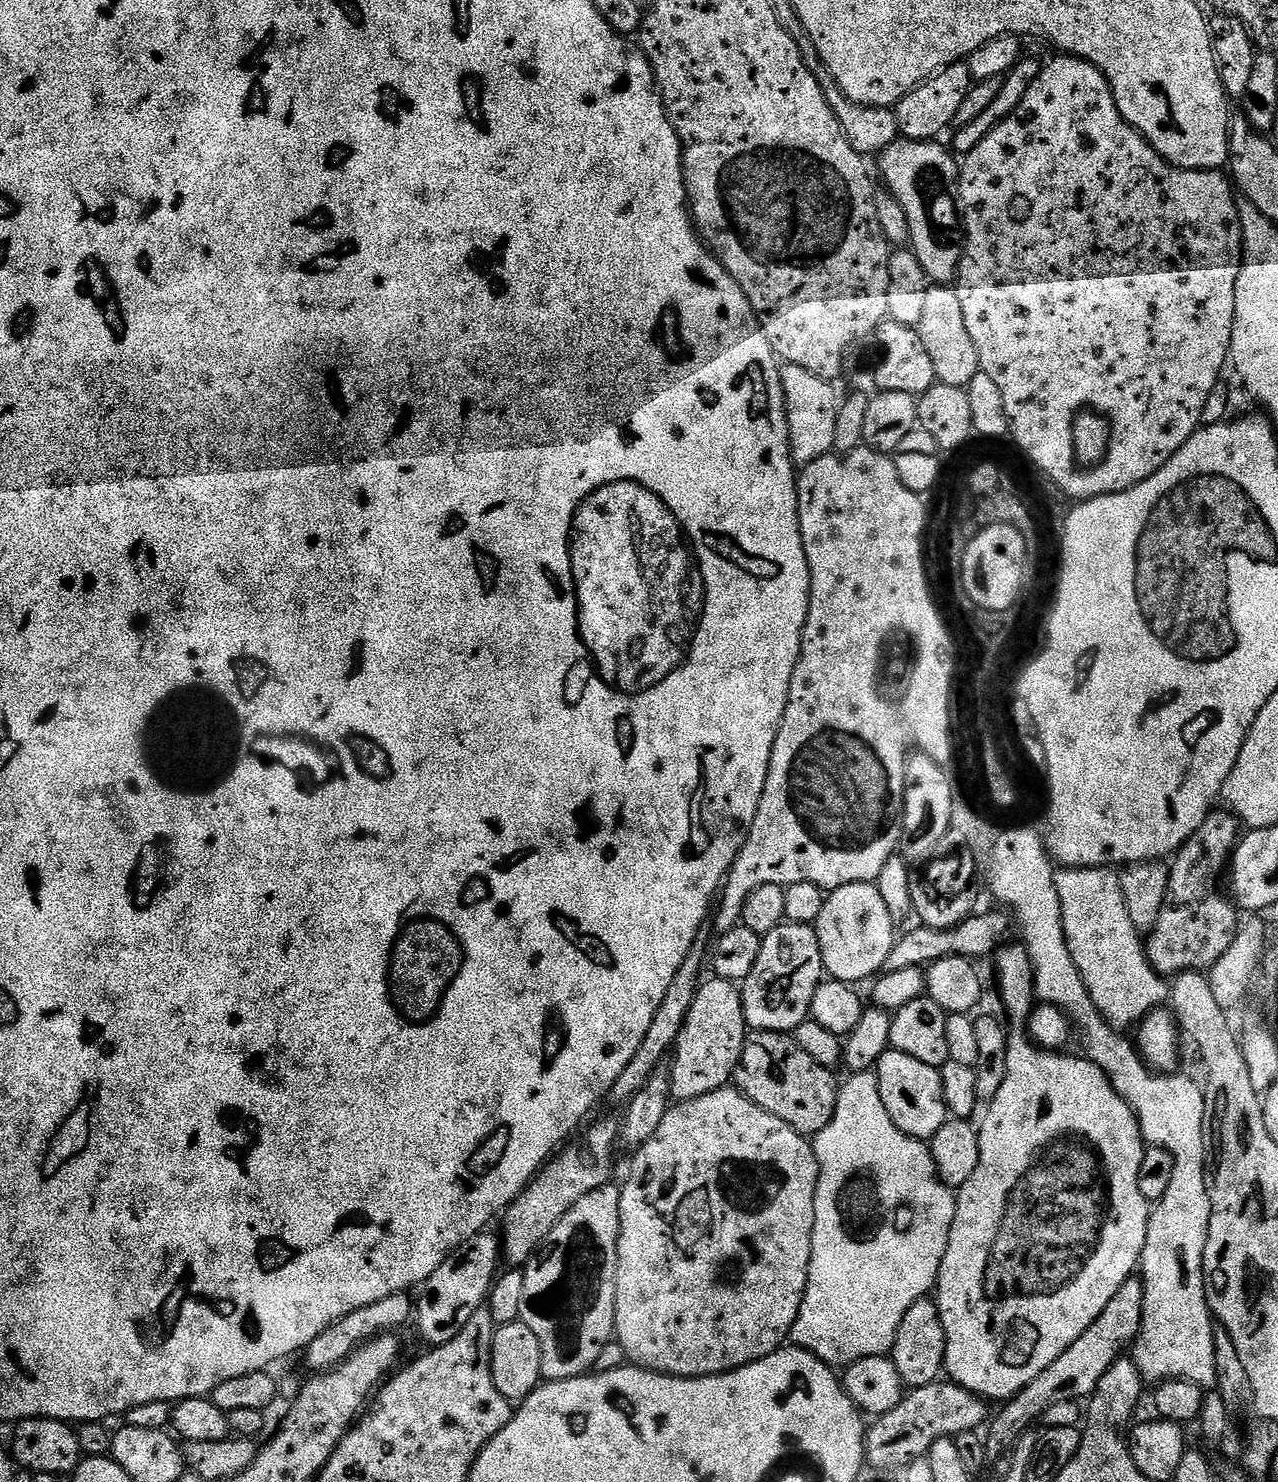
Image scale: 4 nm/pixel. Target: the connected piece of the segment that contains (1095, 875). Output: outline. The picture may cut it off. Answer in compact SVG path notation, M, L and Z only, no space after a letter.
M1061 867L1056 873L1056 885L1058 886L1058 898L1062 902L1062 926L1066 934L1066 946L1070 946L1070 958L1074 958L1074 966L1078 966L1078 974L1082 974L1082 982L1086 982L1086 990L1090 990L1090 998L1094 1006L1098 1006L1101 1016L1117 1030L1128 1030L1133 1026L1139 1025L1144 1017L1148 1016L1153 1010L1161 1007L1169 999L1170 988L1166 983L1165 977L1159 972L1155 972L1152 964L1148 960L1145 941L1142 939L1142 932L1136 928L1134 922L1130 920L1130 913L1126 910L1126 898L1122 894L1121 873L1110 868L1065 868Z

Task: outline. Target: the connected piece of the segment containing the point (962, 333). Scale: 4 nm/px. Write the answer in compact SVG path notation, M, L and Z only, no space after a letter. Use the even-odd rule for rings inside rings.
M929 286L922 313L922 322L918 326L920 337L926 346L930 358L934 361L934 374L939 383L946 386L958 386L967 389L974 374L980 371L978 349L966 330L966 318L962 315L962 301L958 298L955 287Z

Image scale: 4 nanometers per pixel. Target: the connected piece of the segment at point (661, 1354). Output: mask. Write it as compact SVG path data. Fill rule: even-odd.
M725 1086L702 1098L673 1103L666 1118L662 1118L662 1126L658 1126L654 1138L639 1148L631 1159L628 1181L620 1188L616 1279L615 1339L623 1346L625 1357L637 1368L649 1368L651 1372L663 1372L666 1376L717 1376L758 1362L785 1347L798 1318L798 1310L802 1310L812 1257L814 1194L820 1167L809 1137L786 1126L782 1118L774 1118L774 1114L762 1110L762 1106L750 1102L750 1098L741 1094L739 1088Z

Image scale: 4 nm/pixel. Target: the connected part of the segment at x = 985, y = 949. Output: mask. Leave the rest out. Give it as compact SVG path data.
M980 910L969 916L968 919L963 920L961 924L955 924L953 928L943 928L942 930L915 926L916 928L910 929L905 936L903 933L897 939L895 946L886 958L883 971L893 972L894 970L924 968L947 956L991 957L997 947L1003 945L1009 939L1008 931L1014 928L1013 917L1007 911L1004 912L983 912L983 910Z

